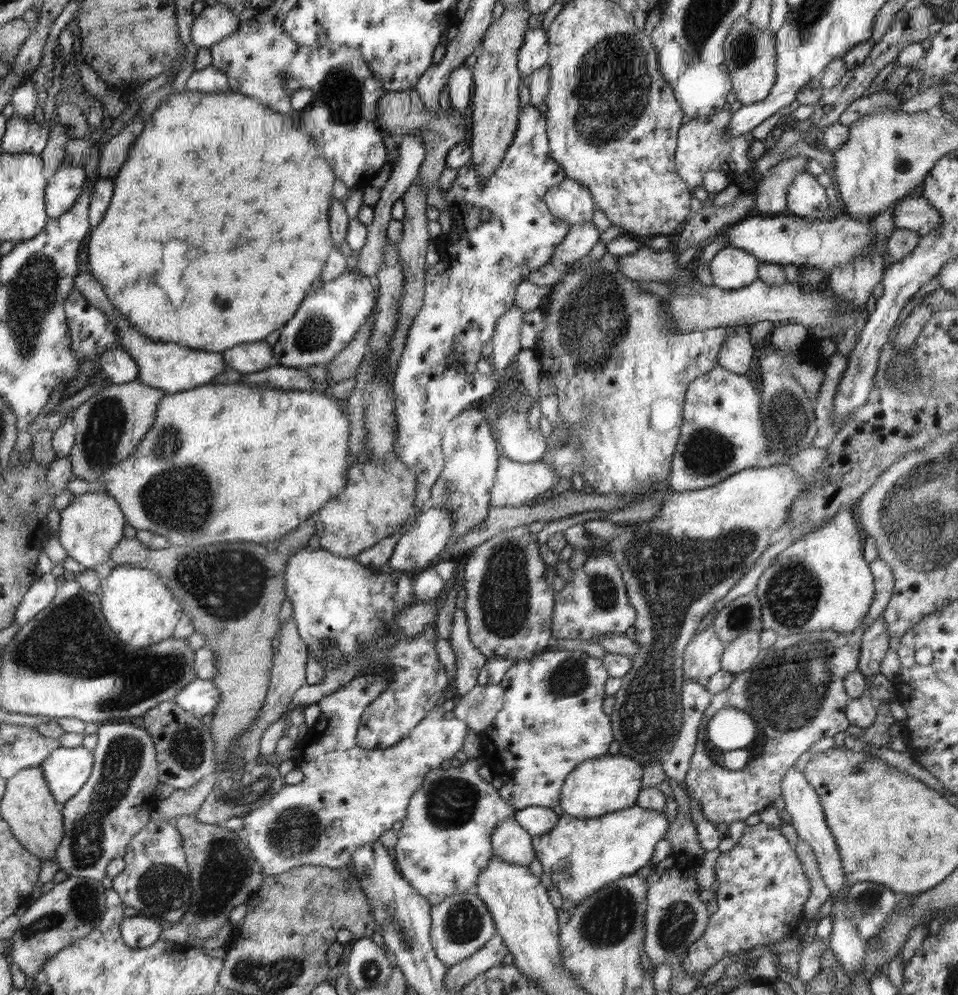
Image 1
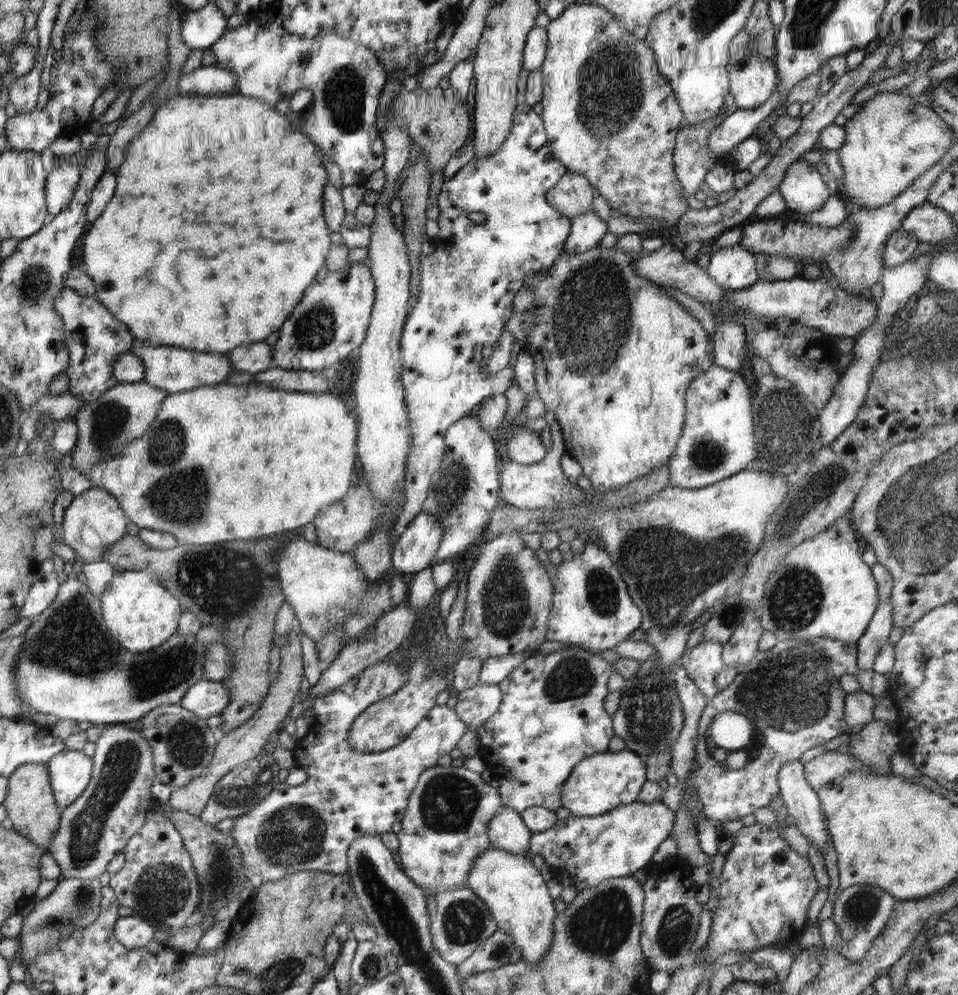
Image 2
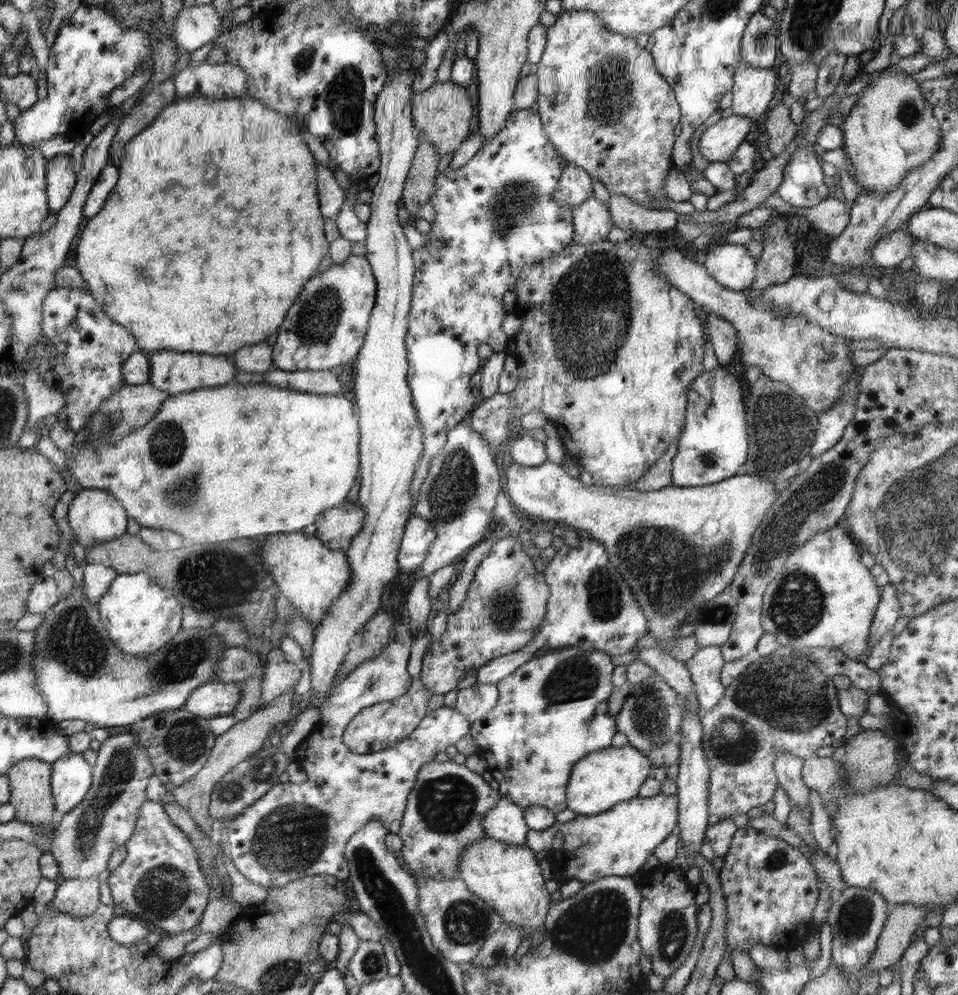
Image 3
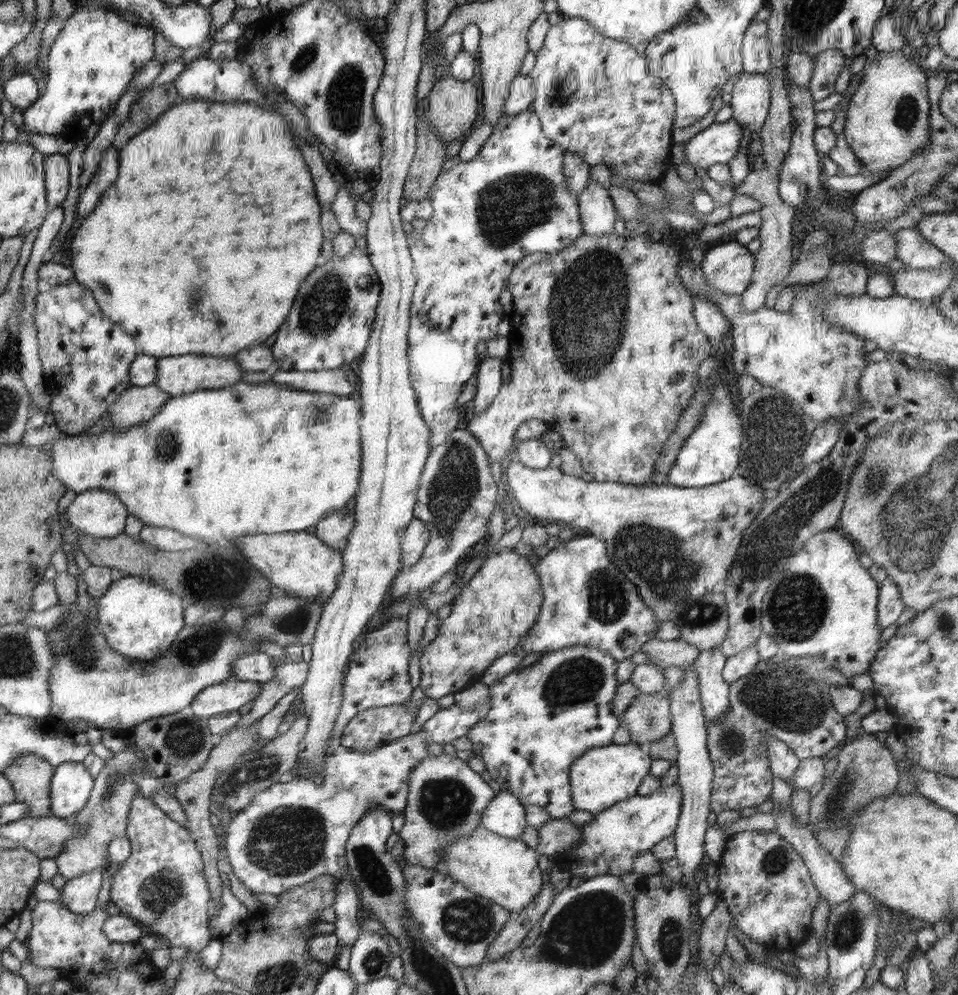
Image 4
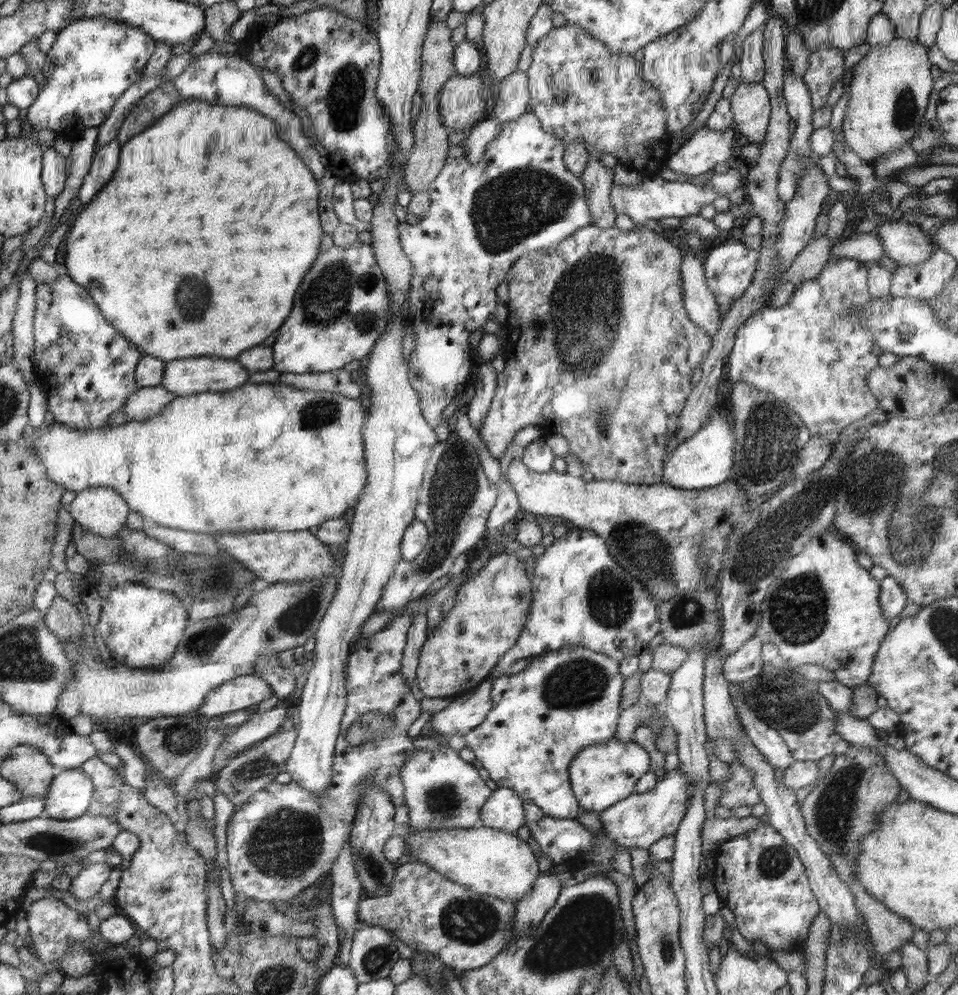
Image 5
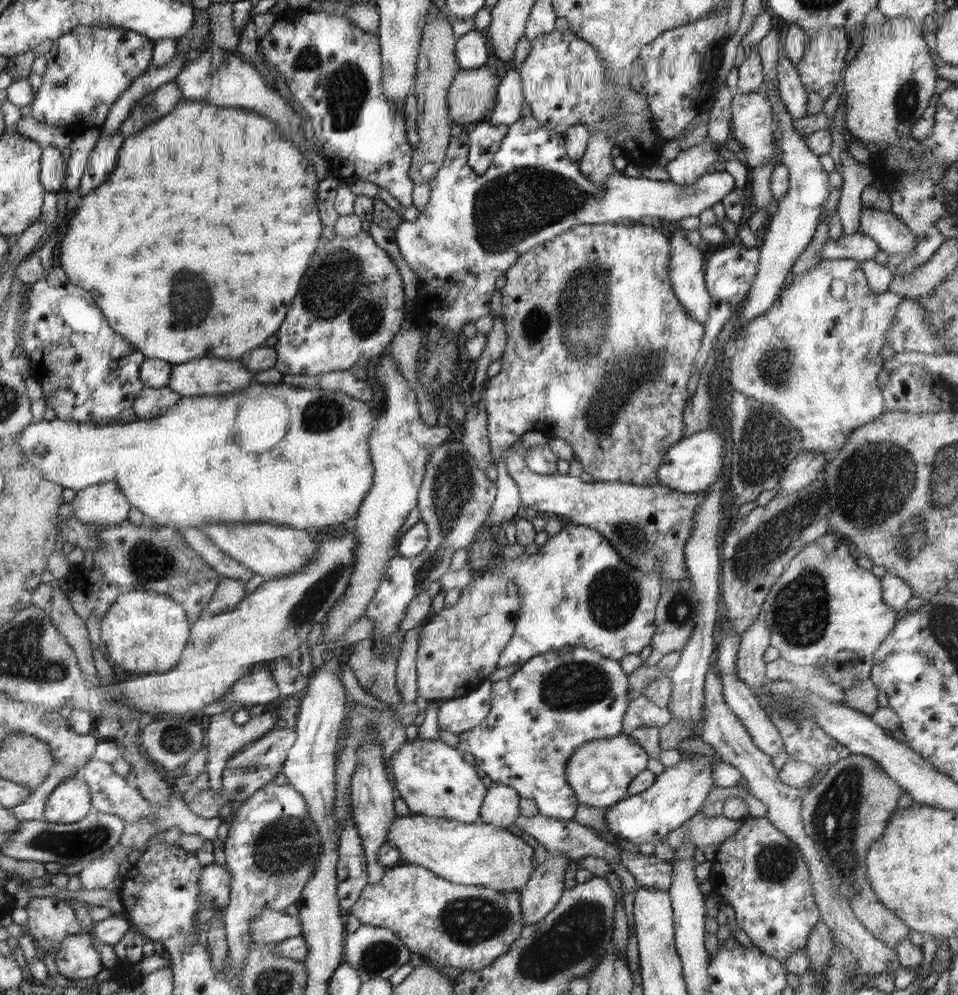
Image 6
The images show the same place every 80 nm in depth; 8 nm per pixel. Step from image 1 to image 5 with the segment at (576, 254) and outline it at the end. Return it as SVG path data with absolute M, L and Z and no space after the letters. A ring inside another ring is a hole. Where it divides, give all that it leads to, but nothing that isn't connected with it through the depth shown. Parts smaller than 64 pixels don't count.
M590 154L587 167L580 179L586 185L586 197L590 205L591 216L594 216L592 224L600 228L612 228L615 226L617 216L611 197L613 185L612 170L606 169L600 163L601 154Z

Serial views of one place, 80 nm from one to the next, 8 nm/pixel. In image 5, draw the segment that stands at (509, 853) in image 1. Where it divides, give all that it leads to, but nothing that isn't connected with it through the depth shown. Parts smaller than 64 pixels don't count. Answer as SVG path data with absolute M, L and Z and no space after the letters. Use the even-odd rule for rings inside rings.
M498 787L483 806L483 826L516 834L525 823L523 800L511 789Z

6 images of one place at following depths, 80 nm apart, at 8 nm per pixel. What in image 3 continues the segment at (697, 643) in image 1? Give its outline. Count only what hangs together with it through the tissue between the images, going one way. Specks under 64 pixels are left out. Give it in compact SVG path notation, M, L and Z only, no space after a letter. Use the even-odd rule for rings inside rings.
M699 647L699 651L684 663L695 686L700 712L711 711L726 690L720 678L725 663L721 647Z

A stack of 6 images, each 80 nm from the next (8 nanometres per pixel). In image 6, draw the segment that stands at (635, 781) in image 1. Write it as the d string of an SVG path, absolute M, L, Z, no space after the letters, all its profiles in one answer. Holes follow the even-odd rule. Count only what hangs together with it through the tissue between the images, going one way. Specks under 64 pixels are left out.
M616 735L610 740L592 740L592 744L584 743L584 748L572 756L572 764L567 764L567 780L572 780L572 788L579 799L579 804L592 808L612 807L628 796L633 780L646 771L648 754L631 736Z

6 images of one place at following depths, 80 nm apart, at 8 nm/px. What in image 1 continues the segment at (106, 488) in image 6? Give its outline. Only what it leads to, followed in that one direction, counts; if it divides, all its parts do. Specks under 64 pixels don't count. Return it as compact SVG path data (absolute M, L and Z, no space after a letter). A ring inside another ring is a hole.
M88 492L76 496L72 503L60 511L60 527L58 528L58 539L62 548L79 562L84 568L94 568L100 564L115 566L111 553L118 547L125 536L124 526L127 518L122 512L122 506L109 494Z

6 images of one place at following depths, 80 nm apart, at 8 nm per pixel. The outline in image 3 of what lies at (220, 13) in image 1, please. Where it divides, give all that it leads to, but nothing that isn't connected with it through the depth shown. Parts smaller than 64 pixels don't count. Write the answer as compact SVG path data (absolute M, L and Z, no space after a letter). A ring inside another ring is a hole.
M214 5L183 7L174 20L172 40L180 49L198 50L219 37L222 21Z

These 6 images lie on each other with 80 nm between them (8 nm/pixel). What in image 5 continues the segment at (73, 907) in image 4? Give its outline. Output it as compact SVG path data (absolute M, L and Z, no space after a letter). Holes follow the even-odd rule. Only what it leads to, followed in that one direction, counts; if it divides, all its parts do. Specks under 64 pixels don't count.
M92 863L86 866L78 876L71 880L70 894L78 900L90 902L102 888L102 884L108 880L113 867L108 863Z

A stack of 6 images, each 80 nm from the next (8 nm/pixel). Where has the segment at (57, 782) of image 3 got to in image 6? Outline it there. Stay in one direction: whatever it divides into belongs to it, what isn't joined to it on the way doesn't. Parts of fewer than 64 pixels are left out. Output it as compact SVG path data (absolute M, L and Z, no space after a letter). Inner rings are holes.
M82 775L65 778L48 796L45 818L48 822L72 824L90 812L91 788Z

